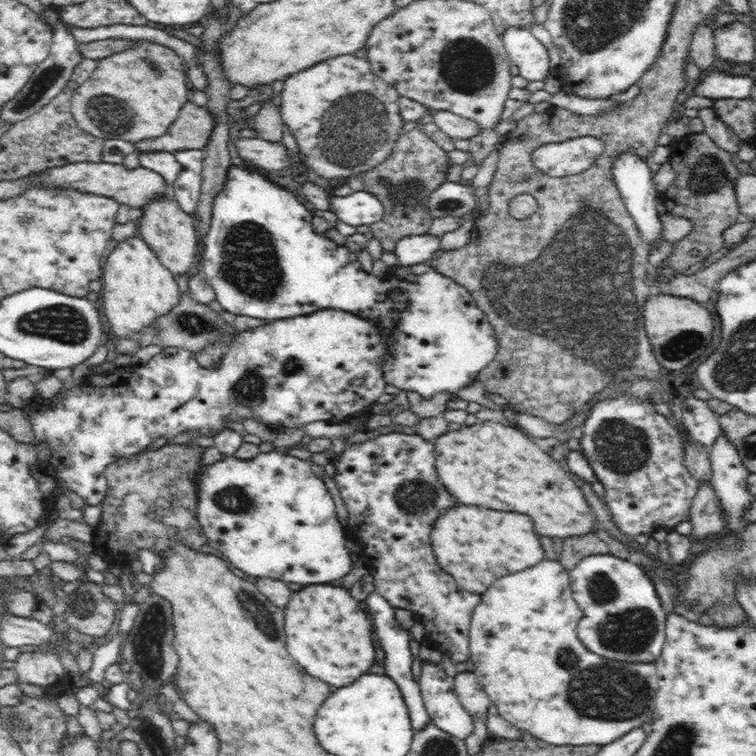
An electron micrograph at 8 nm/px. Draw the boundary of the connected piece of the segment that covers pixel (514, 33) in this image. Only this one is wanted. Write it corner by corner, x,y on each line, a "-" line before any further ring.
511,26
500,35
509,60
520,68
519,76
530,83
543,82
552,73
546,48
536,40
529,27

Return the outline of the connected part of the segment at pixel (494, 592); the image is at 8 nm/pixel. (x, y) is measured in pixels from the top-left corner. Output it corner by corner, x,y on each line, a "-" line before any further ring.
544,560
531,568
521,570
517,573
504,575
488,586
484,594
480,594
480,602
473,608
471,621
469,624
469,649
470,660
474,663
474,673
477,679
490,697
491,704
494,704
502,718
512,723
514,726
529,733
533,737
547,742
550,745
570,745
579,747
582,745
606,745
616,739
628,734
633,727
647,728
651,721
651,712
654,708
654,699
659,687
657,669
654,663
624,663
607,661
602,657
594,655
583,642
577,637
577,624
583,615
580,607
572,597
571,579
569,570
564,568
558,560

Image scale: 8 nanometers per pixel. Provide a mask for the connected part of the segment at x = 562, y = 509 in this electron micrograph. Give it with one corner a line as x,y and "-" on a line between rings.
485,420
447,430
431,442
435,445
435,470
438,479
447,490
452,490
450,495
458,502
462,504
488,502
490,508
496,510
512,510
512,512
528,514
532,522
536,522
534,526
538,536
558,536
558,539
564,539
564,536
586,534
592,528
594,520
590,514
589,504
584,500
583,490
576,488
577,484
570,480
569,471
562,468
562,464
558,464
549,452
541,450
534,443
534,438
518,427

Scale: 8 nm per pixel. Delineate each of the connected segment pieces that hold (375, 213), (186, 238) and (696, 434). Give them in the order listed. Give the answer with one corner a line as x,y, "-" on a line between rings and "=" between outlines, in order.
354,192
348,196
330,196
333,211
339,220
352,226
368,226
378,222
384,214
383,205
368,192
=
171,195
150,200
146,206
140,208
140,212
140,217
137,218
137,232
142,234
142,238
150,246
150,249
154,251
156,258
160,259
160,262
174,275
188,274
192,271
197,260
196,244
198,244
193,217
190,214
186,214
=
693,396
686,397
676,410
690,438
706,448
712,446
717,436
722,434
718,416
706,401

